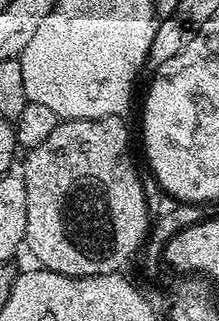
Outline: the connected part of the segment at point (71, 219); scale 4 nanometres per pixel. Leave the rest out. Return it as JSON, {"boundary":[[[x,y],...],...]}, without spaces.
{"boundary":[[[107,116],[101,120],[65,120],[51,132],[50,138],[46,138],[46,142],[42,142],[42,146],[34,146],[33,148],[27,149],[25,156],[28,157],[24,160],[24,171],[22,171],[22,177],[26,188],[26,228],[23,243],[26,245],[26,248],[32,251],[32,256],[40,263],[37,265],[39,265],[41,269],[49,272],[57,272],[63,276],[101,276],[102,274],[110,274],[111,272],[120,272],[124,270],[124,267],[128,264],[128,259],[130,259],[139,248],[141,251],[142,245],[145,243],[146,237],[150,231],[150,215],[147,210],[146,198],[143,197],[142,182],[140,181],[141,173],[139,171],[136,172],[136,164],[132,161],[132,152],[128,149],[128,128],[124,123],[125,121],[123,119],[114,116]]]}

